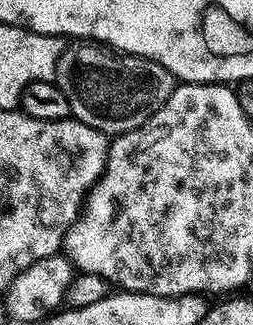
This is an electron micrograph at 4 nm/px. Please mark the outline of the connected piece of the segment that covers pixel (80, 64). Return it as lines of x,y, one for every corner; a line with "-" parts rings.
76,44
73,48
65,49
60,58
60,67
56,69
56,78
62,92
70,100
72,117
76,121
86,124
90,128
100,130
109,136
124,134
127,130
136,130
144,126
162,104
171,96
174,89
174,79
162,64
158,64
149,58
140,58
137,54
117,52
111,48
105,48
100,44

